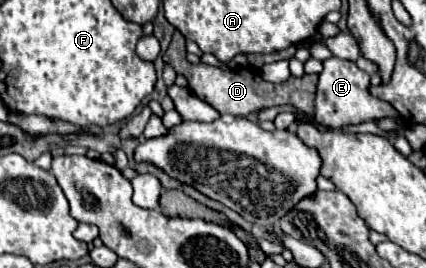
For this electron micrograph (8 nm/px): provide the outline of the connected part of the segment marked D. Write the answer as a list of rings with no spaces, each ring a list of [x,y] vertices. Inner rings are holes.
[[[175,31],[169,49],[163,55],[163,61],[169,63],[177,73],[185,75],[189,81],[189,89],[205,103],[209,103],[211,107],[215,107],[221,115],[229,113],[235,117],[245,117],[249,113],[259,113],[261,109],[267,107],[281,107],[281,105],[291,105],[297,107],[299,111],[303,111],[309,119],[313,117],[311,111],[311,99],[315,101],[315,91],[317,91],[317,75],[303,75],[297,79],[291,77],[285,83],[267,83],[257,71],[251,69],[233,69],[233,71],[223,71],[219,67],[211,67],[211,65],[191,65],[185,59],[185,37]],[[295,87],[297,87],[297,97],[295,97]]]

